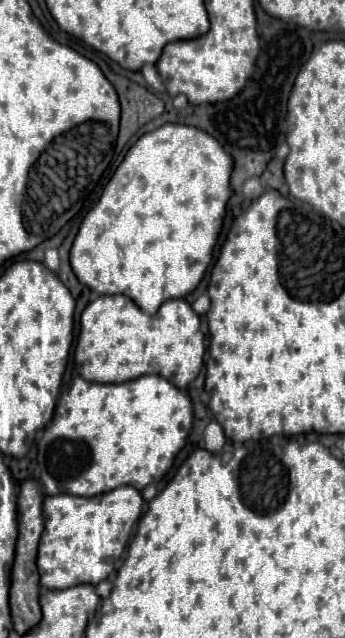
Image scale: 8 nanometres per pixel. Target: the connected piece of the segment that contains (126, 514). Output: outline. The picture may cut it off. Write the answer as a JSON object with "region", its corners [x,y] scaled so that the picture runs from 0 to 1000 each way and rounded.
{"region":[[[380,760],[275,779],[194,773],[136,776],[125,785],[130,832],[107,870],[119,917],[145,925],[183,925],[241,914],[281,917],[287,911],[316,908],[414,804],[414,788],[409,770]]]}

